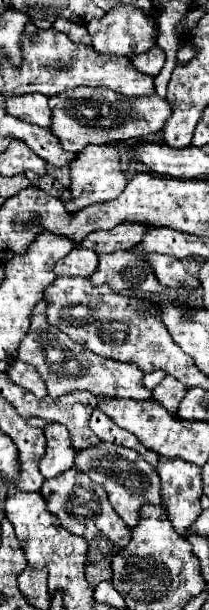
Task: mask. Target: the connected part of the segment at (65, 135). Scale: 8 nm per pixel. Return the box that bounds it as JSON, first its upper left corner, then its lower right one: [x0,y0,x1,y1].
[49,88,173,154]

